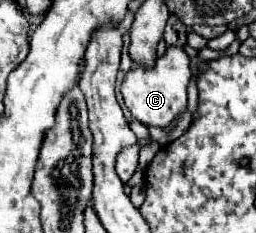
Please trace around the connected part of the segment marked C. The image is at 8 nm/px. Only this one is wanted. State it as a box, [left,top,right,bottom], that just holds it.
[122,46,192,128]

